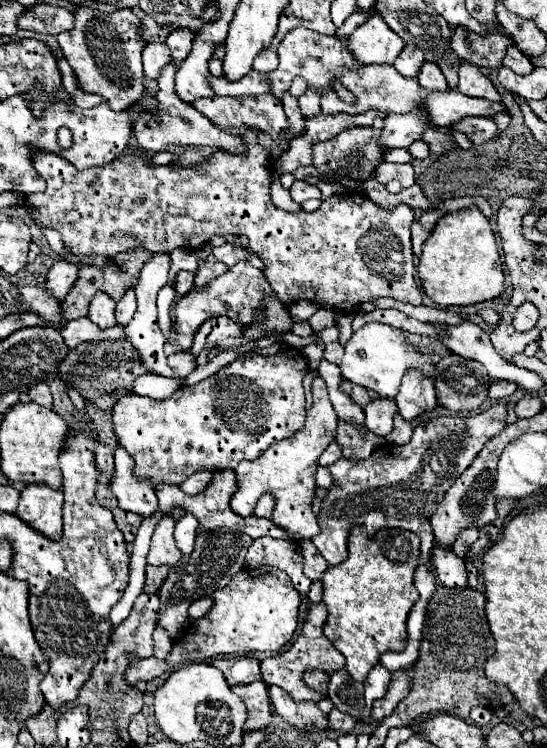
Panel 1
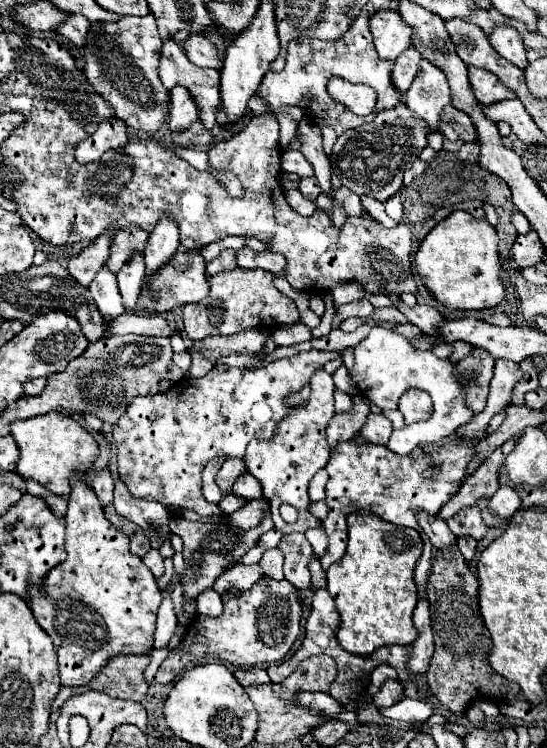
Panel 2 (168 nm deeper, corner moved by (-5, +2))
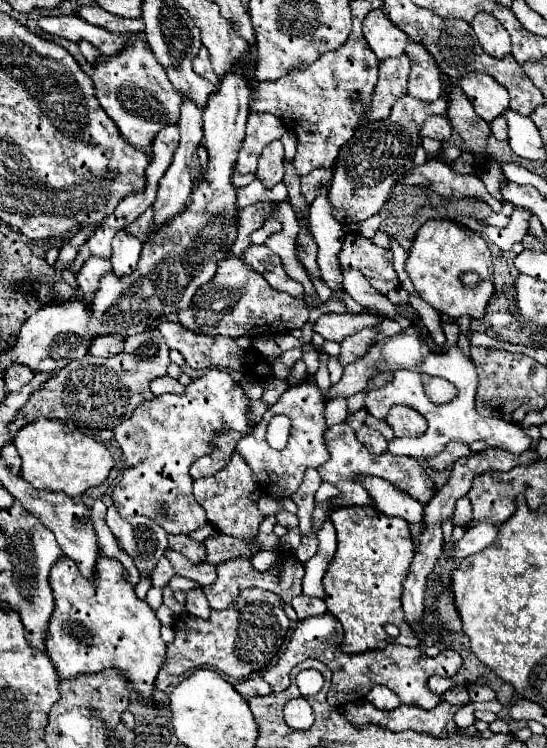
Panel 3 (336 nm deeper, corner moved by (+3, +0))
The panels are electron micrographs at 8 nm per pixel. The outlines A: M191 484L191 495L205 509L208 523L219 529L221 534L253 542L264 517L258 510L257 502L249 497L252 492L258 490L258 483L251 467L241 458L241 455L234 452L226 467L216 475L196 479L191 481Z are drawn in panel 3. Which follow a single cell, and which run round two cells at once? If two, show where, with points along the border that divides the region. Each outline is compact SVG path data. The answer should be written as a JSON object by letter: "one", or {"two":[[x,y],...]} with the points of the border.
{"A":"one"}

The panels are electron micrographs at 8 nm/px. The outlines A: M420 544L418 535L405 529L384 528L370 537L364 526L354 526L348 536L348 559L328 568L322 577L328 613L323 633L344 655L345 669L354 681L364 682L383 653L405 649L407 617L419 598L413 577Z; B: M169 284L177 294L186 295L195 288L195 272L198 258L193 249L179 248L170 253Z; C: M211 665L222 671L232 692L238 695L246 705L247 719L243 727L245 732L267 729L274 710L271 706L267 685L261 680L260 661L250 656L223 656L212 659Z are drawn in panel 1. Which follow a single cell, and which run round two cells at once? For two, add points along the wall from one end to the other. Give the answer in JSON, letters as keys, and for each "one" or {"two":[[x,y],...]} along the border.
{"A":"one","B":{"two":[[194,272],[182,270],[175,277],[173,283]]},"C":{"two":[[260,680],[234,685],[231,688]]}}

